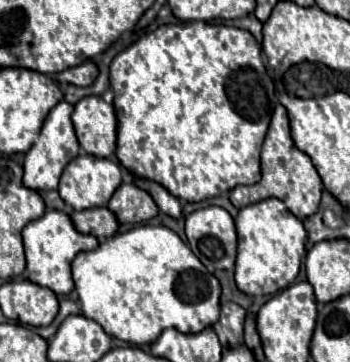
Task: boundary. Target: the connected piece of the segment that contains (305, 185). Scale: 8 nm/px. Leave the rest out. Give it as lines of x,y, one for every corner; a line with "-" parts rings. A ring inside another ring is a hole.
276,105
272,113
272,121
262,145
262,181
254,185
238,185
230,191
230,201
234,207
246,207
250,203
258,203
268,197
276,197
284,201
284,205
294,213
298,219
306,219
318,211
320,205
320,195
322,195
322,179
312,163
312,159
302,153
292,137
290,137
290,123
288,123
288,113
282,105

